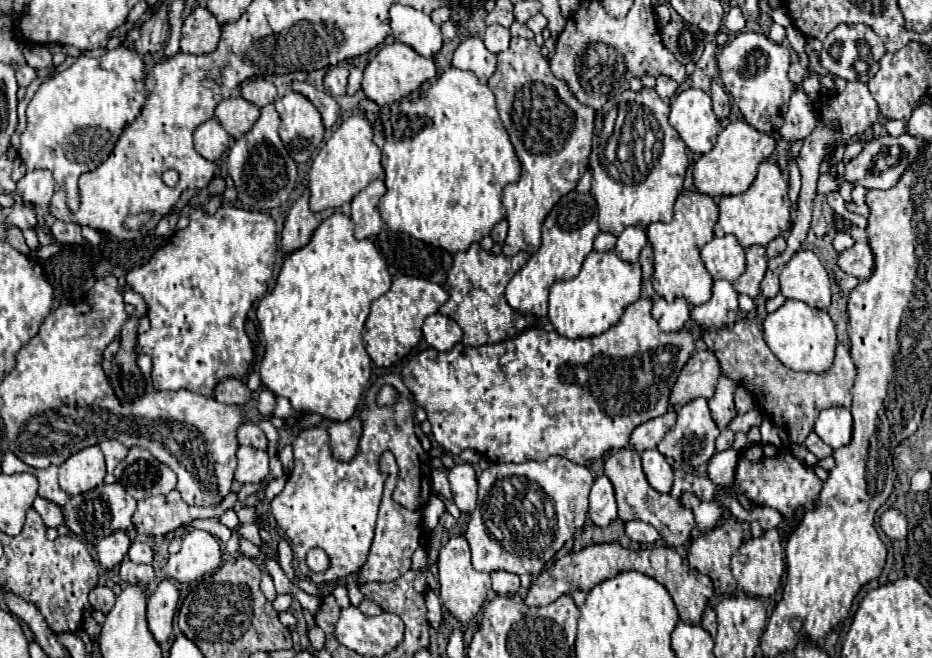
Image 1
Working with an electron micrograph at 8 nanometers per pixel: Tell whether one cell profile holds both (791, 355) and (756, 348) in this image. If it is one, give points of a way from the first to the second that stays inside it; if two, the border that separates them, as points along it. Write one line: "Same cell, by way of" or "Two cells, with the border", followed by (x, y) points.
Two cells, with the border (762, 325), (764, 339), (772, 353), (786, 367), (797, 372), (821, 375), (829, 371), (835, 359), (837, 342)

